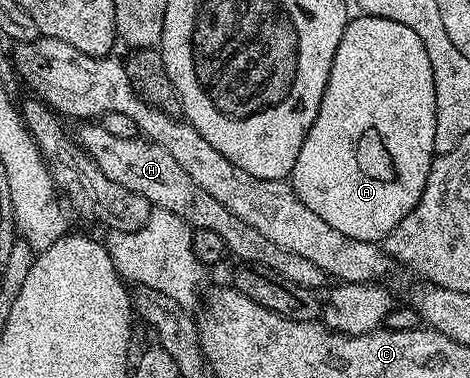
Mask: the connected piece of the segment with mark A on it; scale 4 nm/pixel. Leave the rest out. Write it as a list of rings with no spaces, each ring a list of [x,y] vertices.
[[[368,16],[350,17],[343,32],[343,40],[339,40],[339,48],[335,48],[335,60],[331,64],[331,76],[327,80],[327,88],[323,92],[323,100],[307,136],[303,140],[303,148],[299,148],[299,160],[295,160],[295,168],[291,175],[293,190],[315,212],[315,216],[327,220],[331,228],[343,232],[343,236],[355,236],[355,240],[380,243],[389,237],[389,233],[410,214],[419,204],[419,196],[423,196],[423,188],[427,184],[429,169],[433,167],[435,151],[435,124],[437,123],[437,105],[435,104],[435,80],[432,79],[430,61],[423,43],[411,28],[386,18],[370,18]]]

